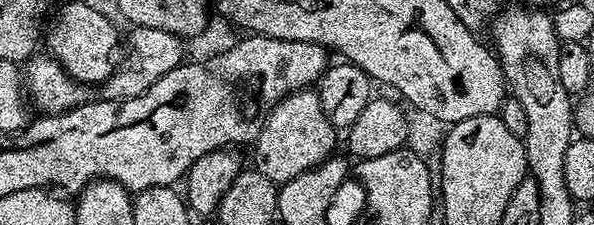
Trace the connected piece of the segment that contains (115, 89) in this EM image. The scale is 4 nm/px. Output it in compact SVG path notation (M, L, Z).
M133 26L129 30L130 46L126 49L126 57L121 58L120 64L106 81L97 86L77 81L66 73L60 62L55 61L49 55L35 55L24 65L24 89L29 100L34 100L34 105L43 114L63 113L74 109L78 105L84 105L87 101L95 100L97 96L104 101L127 101L136 99L136 95L144 95L152 83L156 83L168 71L172 71L177 65L183 64L186 53L183 38L168 31L156 31L156 27Z

